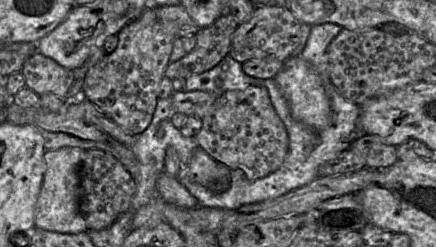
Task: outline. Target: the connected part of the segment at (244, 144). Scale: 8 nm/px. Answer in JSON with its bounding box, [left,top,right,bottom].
[195,85,289,180]

